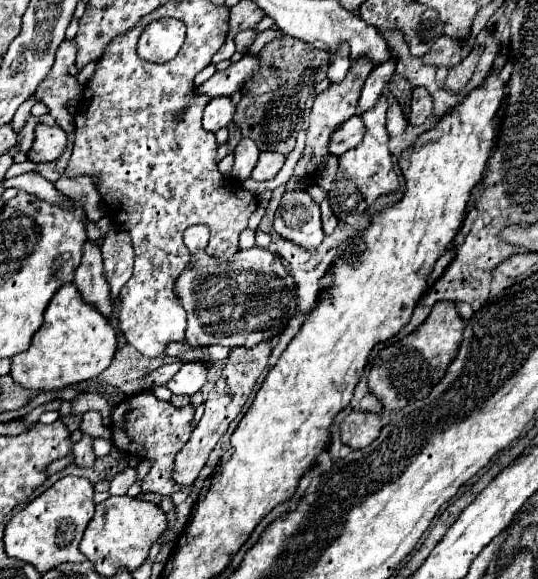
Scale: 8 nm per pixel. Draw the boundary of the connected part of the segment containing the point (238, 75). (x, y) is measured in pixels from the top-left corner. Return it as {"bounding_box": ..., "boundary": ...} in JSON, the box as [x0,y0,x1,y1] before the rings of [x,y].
{"bounding_box":[195,55,259,99],"boundary":[[[243,55],[239,63],[231,63],[225,71],[215,71],[215,75],[195,89],[195,95],[207,95],[209,99],[215,97],[231,97],[235,91],[243,87],[247,77],[259,69],[257,57]]]}

